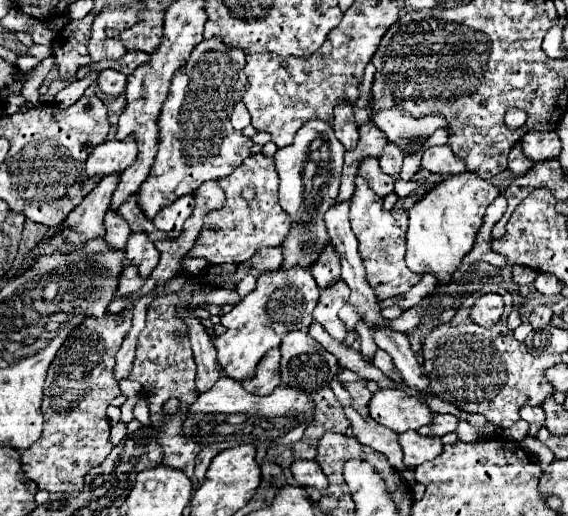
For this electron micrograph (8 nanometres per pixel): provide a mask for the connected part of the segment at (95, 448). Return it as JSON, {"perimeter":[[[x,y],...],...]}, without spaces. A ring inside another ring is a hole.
{"perimeter":[[[126,305],[124,309],[126,315],[122,323],[116,323],[120,315],[112,313],[106,313],[104,317],[86,317],[70,333],[50,363],[42,399],[44,433],[20,457],[26,479],[34,481],[40,491],[78,493],[84,487],[84,475],[100,465],[114,447],[110,443],[106,409],[110,401],[120,395],[120,387],[112,373],[114,355],[132,325],[132,305]]]}

